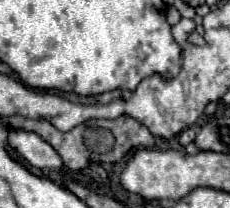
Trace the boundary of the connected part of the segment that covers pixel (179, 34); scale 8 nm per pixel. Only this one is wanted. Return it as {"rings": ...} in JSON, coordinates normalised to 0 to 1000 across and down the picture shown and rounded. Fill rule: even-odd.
{"rings":[[[796,87],[778,115],[752,125],[752,183],[761,183],[761,202],[796,231],[796,221],[813,212],[813,183],[822,183],[822,163],[830,163],[839,144],[848,144],[848,106]]]}

